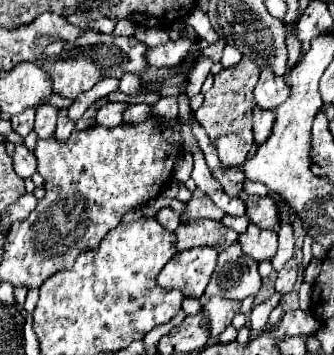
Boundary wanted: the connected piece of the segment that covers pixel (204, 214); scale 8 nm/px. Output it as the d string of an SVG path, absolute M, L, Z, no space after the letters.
M194 192L194 196L188 200L188 210L182 216L182 222L186 220L200 220L200 218L210 218L210 220L222 220L224 210L220 210L204 192Z

